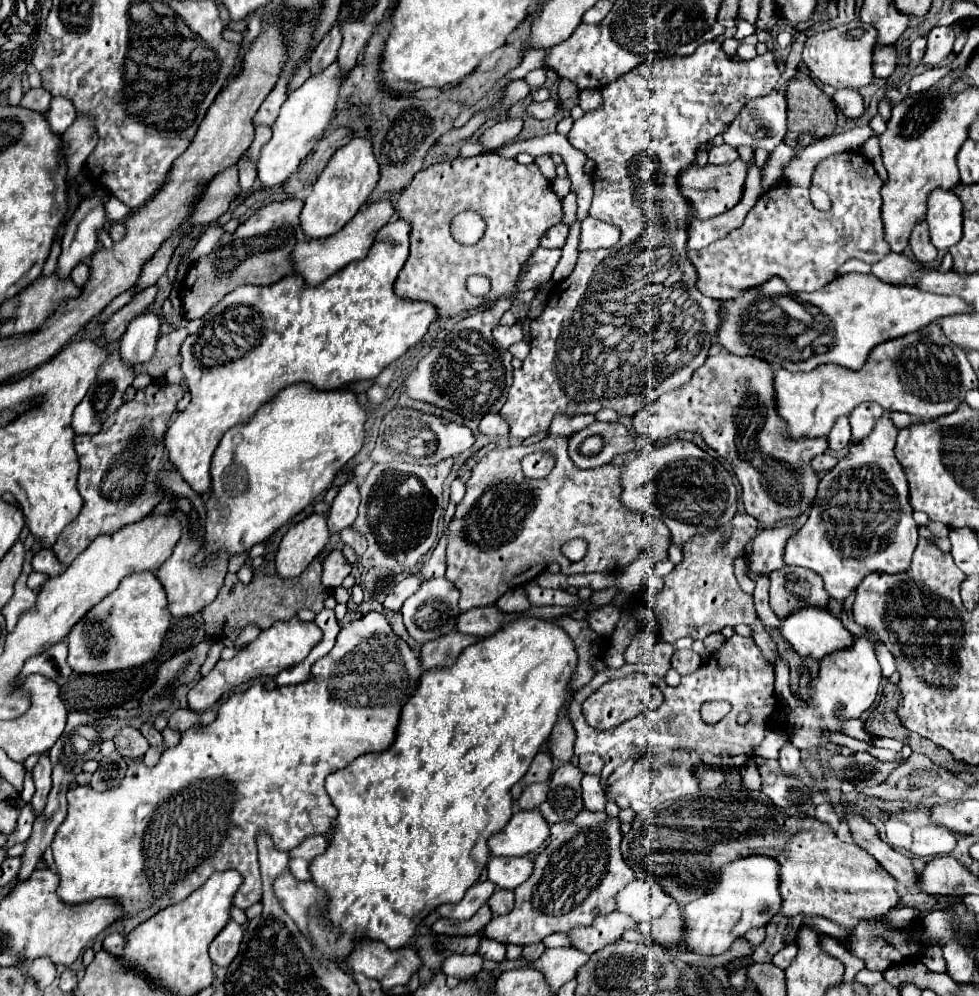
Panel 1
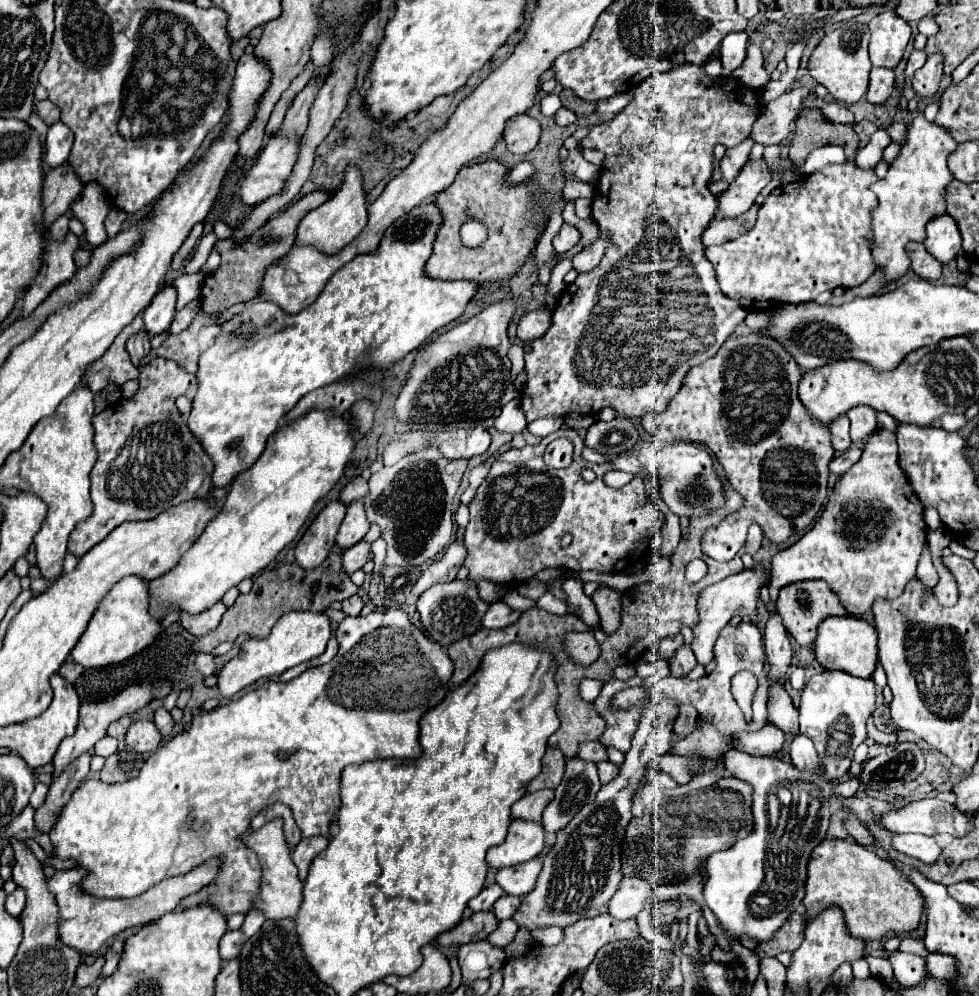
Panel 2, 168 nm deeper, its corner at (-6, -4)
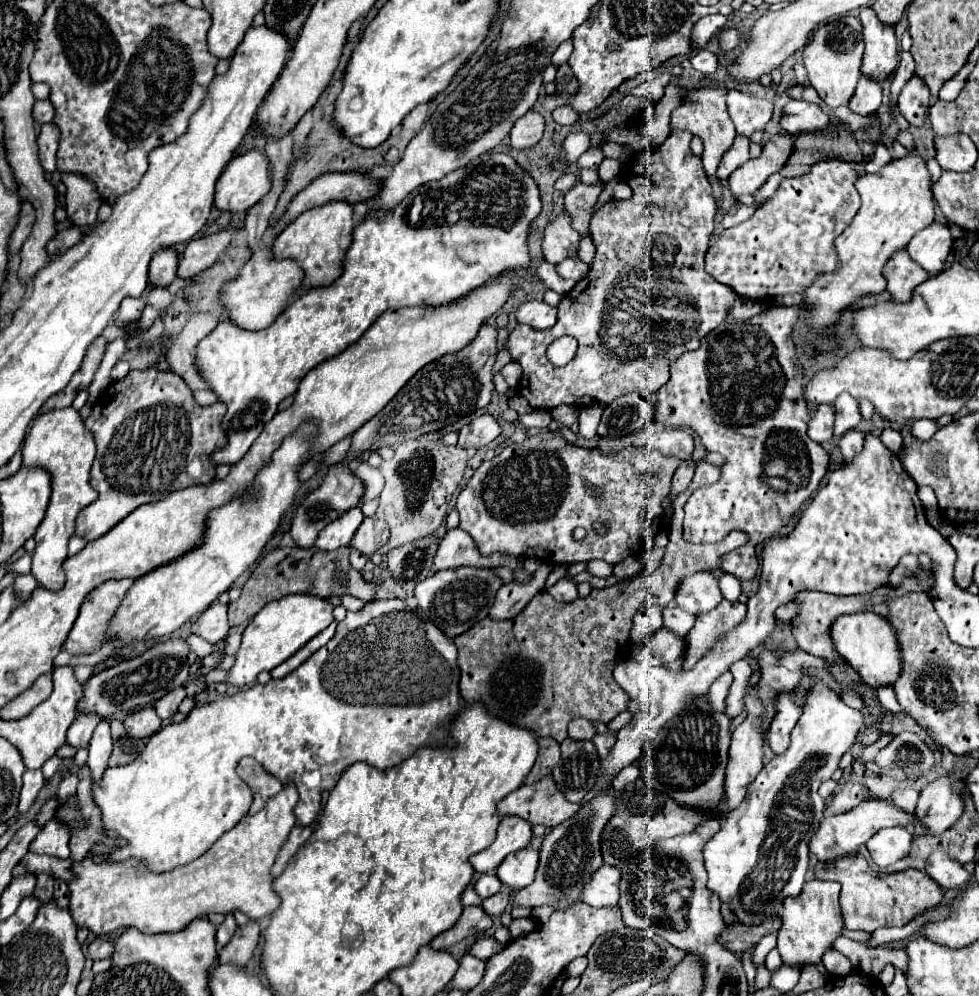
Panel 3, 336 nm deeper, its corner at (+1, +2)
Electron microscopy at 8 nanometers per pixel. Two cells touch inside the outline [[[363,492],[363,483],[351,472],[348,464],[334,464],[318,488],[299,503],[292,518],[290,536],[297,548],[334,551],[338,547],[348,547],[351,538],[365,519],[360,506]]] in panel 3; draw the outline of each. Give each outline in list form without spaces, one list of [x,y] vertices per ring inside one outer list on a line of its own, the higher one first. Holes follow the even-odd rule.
[[[334,464],[334,467],[329,469],[323,482],[314,489],[306,499],[299,503],[296,514],[292,518],[290,527],[291,537],[300,549],[315,549],[315,543],[319,532],[322,531],[328,523],[340,517],[342,513],[360,504],[360,499],[363,495],[363,483],[355,476],[348,464]]]
[[[360,504],[351,507],[319,532],[315,549],[334,551],[338,547],[348,547],[351,538],[353,538],[364,519]]]

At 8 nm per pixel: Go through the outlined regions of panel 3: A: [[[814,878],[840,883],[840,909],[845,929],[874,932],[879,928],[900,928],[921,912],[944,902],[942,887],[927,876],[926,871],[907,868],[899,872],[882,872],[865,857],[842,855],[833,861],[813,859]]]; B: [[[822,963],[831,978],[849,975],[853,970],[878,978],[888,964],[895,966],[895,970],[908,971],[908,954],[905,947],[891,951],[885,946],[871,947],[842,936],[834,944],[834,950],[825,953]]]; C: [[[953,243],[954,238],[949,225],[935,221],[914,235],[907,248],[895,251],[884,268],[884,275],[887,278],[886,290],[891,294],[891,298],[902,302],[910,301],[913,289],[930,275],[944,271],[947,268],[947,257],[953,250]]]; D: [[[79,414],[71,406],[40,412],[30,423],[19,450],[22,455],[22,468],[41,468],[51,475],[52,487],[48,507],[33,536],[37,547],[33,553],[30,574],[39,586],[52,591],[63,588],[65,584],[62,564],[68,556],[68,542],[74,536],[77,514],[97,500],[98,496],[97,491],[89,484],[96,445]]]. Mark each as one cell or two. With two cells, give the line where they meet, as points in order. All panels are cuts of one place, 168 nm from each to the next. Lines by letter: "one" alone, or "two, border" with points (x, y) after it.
A: one
B: two, border (834, 950), (839, 950), (851, 962), (854, 969)
C: two, border (906, 248), (905, 250), (908, 254), (930, 274)
D: one

